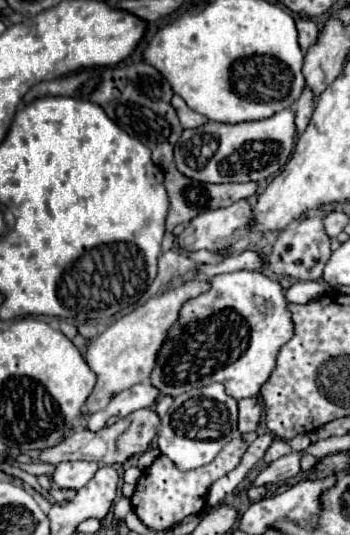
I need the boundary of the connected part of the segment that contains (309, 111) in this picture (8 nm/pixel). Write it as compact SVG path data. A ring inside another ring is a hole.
M305 87L305 91L301 93L301 97L295 103L295 111L297 111L297 119L295 119L297 133L305 131L307 123L309 123L309 119L313 115L313 107L315 107L315 95L313 95L313 91L309 87Z

